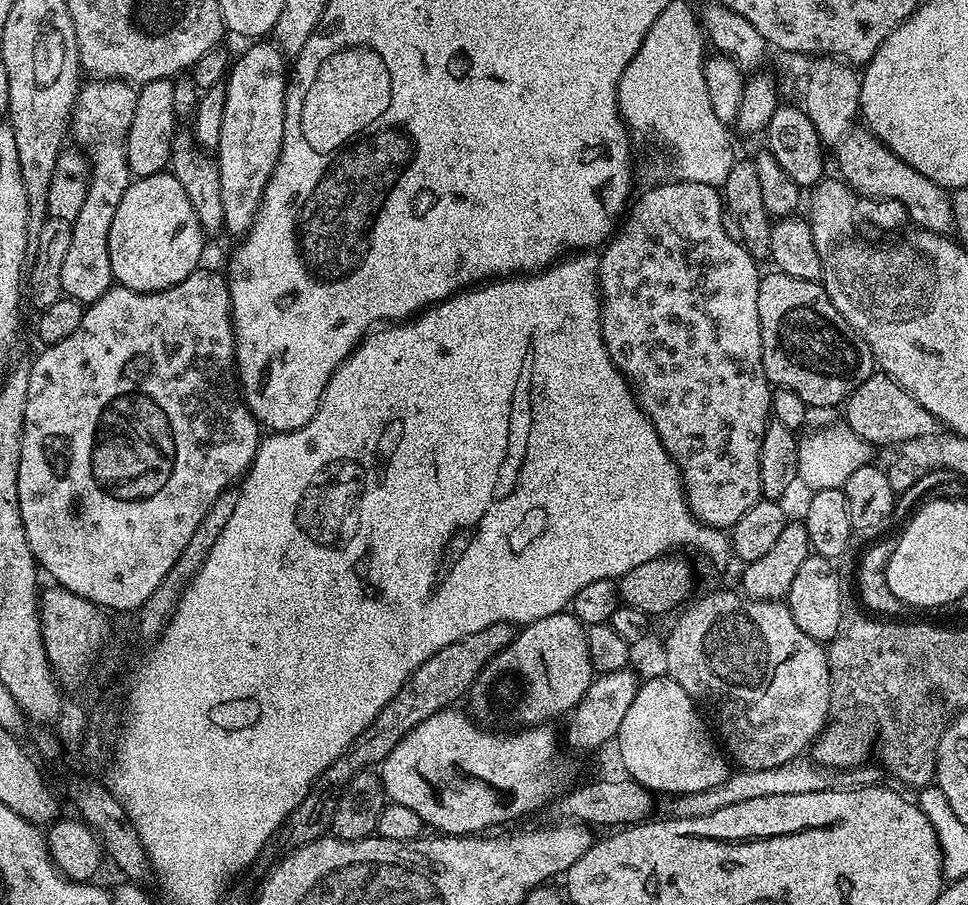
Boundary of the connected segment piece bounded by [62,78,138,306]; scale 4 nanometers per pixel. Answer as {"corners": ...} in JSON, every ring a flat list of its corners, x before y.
{"corners":[[92,78,76,93,76,104,72,109,70,136,71,139,74,138,81,144,79,147,88,161,90,175,86,202,82,202,82,210,78,214,78,218,71,221,70,250,62,262,62,293,67,299,79,300,85,306,92,304,98,298,102,298,102,294,106,294,106,290,113,287,114,284,110,270,110,254,108,253,110,222,114,222,114,213,118,211,118,202,122,202,122,194,126,194,130,183,128,159,126,158,124,144,128,141,130,122,134,122,137,95,137,89,123,80]]}

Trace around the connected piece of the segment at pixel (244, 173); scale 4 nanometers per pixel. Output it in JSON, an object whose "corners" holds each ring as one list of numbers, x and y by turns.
{"corners":[[252,42,240,57,231,61,224,84,226,106,222,114,222,138,214,149,218,174,222,182,222,210,224,226,236,238,243,237,251,228,260,200,272,177,276,163,280,161,282,134,284,133,284,93,286,91,286,58,272,42]]}

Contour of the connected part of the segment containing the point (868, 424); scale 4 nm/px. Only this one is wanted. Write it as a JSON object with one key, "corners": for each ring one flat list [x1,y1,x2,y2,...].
{"corners":[[883,374,868,376,862,386,858,386,849,394,842,411,843,423,849,430,873,446,899,446,911,440,937,435,938,432,938,421,934,414,930,414,930,410,922,407,907,390]]}

